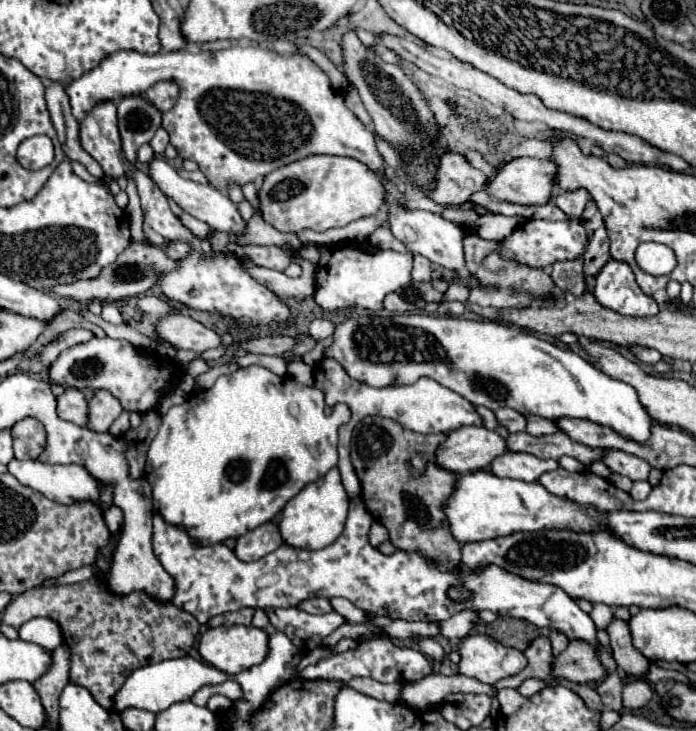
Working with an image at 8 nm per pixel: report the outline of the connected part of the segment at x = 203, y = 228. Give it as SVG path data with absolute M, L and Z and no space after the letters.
M183 213L179 219L181 219L181 223L183 223L195 237L207 239L207 237L211 235L211 227L209 227L205 221L199 221L199 219L195 219L195 217L189 215L189 213Z

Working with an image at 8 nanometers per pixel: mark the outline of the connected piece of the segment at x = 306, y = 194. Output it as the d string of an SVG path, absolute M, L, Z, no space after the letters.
M309 155L269 173L259 191L259 203L263 219L279 231L299 233L303 229L345 227L351 221L375 215L385 203L383 175L351 157Z

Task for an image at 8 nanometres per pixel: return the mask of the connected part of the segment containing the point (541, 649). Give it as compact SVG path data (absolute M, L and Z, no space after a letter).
M537 637L537 639L527 647L525 657L529 659L529 665L527 665L521 673L497 681L497 683L495 683L497 689L503 689L503 687L513 687L513 689L517 689L517 687L519 687L525 679L529 679L529 677L539 677L539 679L543 679L543 681L551 681L551 679L553 679L551 667L549 667L553 655L551 655L551 645L549 645L549 639L547 639L547 637Z

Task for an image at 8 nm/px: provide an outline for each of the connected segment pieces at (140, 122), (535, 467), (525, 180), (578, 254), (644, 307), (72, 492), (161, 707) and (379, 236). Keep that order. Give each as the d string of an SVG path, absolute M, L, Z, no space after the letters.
M143 95L121 99L117 109L123 153L129 157L129 161L135 161L137 149L143 143L149 143L153 133L161 127L161 111L153 109L153 105L149 105Z
M507 451L505 455L497 457L491 463L491 473L497 477L521 479L521 481L537 481L543 473L557 469L559 463L555 459L539 459L531 453L513 453Z
M531 157L505 163L487 183L487 193L517 205L547 205L555 187L557 165Z
M525 221L519 225L509 237L503 241L485 241L477 235L467 235L463 239L465 247L465 259L467 263L475 265L485 257L485 253L499 251L505 259L515 259L517 263L529 265L529 267L551 267L555 261L565 261L565 259L581 259L585 253L587 245L587 233L585 227L579 221Z
M609 259L595 281L597 301L623 315L651 317L659 313L659 305L653 297L641 293L631 267L623 261Z
M13 459L9 461L7 469L21 485L39 491L51 501L57 501L61 505L71 505L73 501L87 501L87 499L97 503L97 479L89 477L89 473L81 469L81 465L51 465L51 463L41 463L39 459L27 459L27 461Z
M179 657L179 659L169 659L169 661L161 661L155 665L145 665L135 669L127 681L123 683L123 687L115 693L113 697L113 711L121 713L123 709L135 707L135 709L145 709L151 713L159 713L165 711L167 707L171 707L173 703L179 701L189 701L191 695L201 689L203 685L217 685L227 681L229 675L219 671L213 665L201 663L193 657Z
M379 227L379 229L369 237L369 243L379 245L379 247L385 247L385 249L399 251L399 253L407 253L405 245L403 245L399 239L395 239L395 235L391 233L389 227Z

